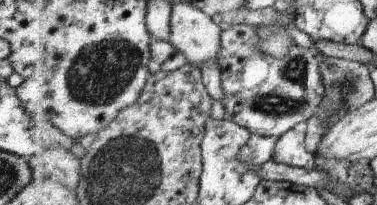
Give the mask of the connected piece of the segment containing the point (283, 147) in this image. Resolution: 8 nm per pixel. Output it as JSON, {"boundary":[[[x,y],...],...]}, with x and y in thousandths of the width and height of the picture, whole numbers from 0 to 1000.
{"boundary":[[[769,629],[751,668],[740,673],[727,776],[775,810],[836,829],[833,776],[838,766],[814,737],[809,659],[812,644]]]}

